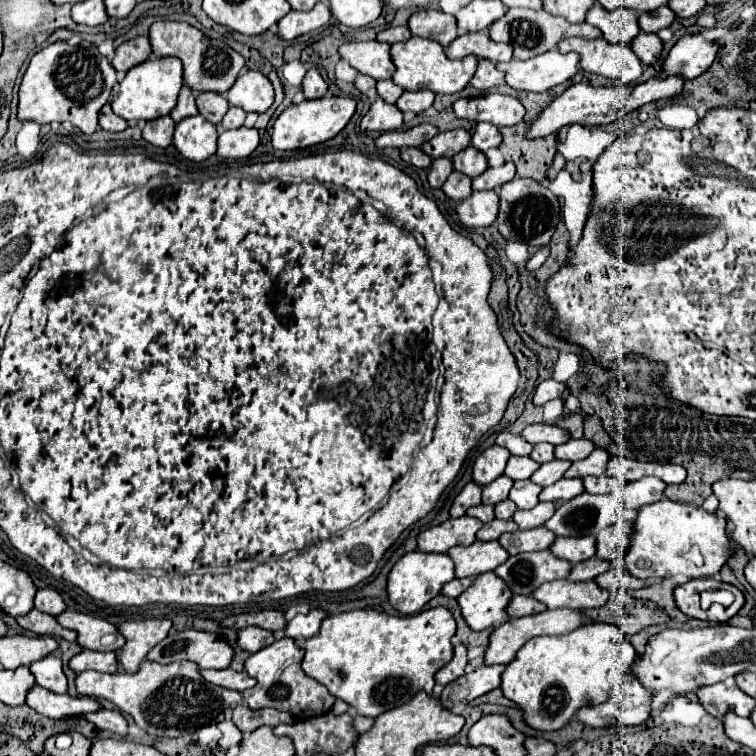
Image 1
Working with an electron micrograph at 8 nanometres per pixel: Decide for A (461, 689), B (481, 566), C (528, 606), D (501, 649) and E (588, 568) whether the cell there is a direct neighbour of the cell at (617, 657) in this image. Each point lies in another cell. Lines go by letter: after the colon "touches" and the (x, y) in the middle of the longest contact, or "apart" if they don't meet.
A: touches (501, 675)
B: apart
C: apart
D: touches (541, 635)
E: apart

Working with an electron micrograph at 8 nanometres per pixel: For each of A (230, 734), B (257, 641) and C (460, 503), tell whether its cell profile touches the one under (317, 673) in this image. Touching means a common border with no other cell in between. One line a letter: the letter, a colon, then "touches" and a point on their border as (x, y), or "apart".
A: apart
B: apart
C: apart

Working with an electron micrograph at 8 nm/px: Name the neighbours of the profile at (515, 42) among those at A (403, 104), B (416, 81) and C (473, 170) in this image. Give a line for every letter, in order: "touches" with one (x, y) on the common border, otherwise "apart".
A: apart
B: apart
C: apart

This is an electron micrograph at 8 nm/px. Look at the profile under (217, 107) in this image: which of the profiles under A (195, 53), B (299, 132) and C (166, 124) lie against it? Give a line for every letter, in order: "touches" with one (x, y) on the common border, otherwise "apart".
A: touches (210, 90)
B: apart
C: apart

